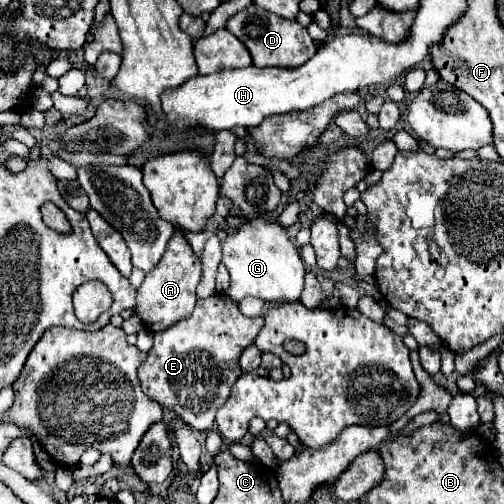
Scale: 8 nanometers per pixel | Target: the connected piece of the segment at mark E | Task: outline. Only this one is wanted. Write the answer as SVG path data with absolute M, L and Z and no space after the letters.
M215 294L205 300L199 298L189 318L153 334L153 346L139 366L143 392L179 414L191 428L211 430L215 412L223 406L235 378L241 374L239 356L245 346L253 344L261 328L263 318L243 316L229 296Z

